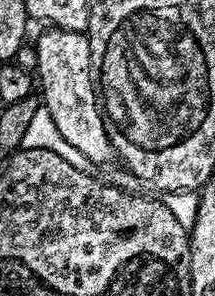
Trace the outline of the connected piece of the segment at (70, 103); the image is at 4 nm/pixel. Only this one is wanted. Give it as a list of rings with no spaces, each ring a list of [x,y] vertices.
[[[60,29],[42,31],[45,32],[35,39],[37,48],[35,75],[39,80],[39,91],[43,96],[44,107],[50,111],[51,118],[63,138],[79,149],[79,152],[89,158],[94,165],[101,165],[109,158],[112,160],[115,152],[105,128],[107,120],[99,102],[98,88],[95,86],[88,34]]]

